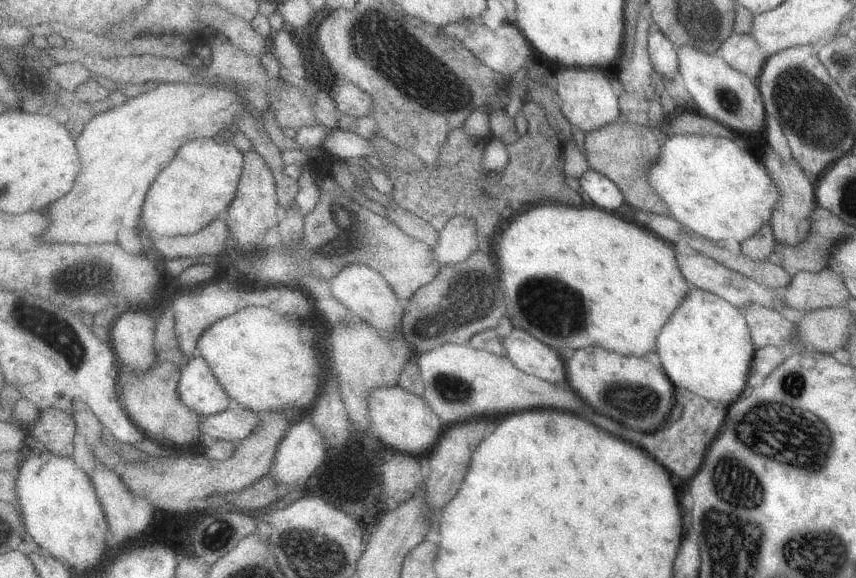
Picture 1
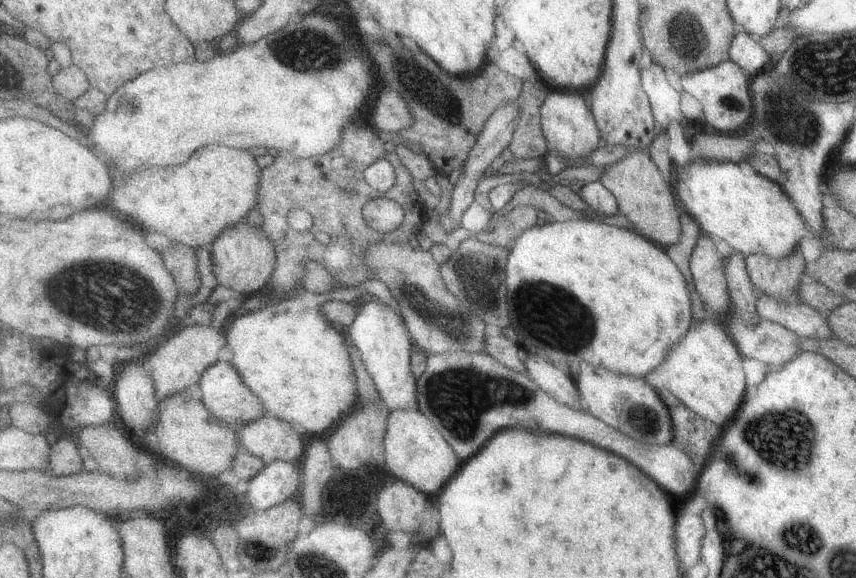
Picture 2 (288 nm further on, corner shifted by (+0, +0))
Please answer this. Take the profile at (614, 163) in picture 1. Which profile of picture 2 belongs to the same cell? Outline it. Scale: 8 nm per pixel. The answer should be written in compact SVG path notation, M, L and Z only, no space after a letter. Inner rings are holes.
M629 148L629 154L619 160L617 164L611 164L603 176L601 182L615 194L621 206L621 214L641 232L647 240L655 240L655 244L661 244L665 248L679 242L681 228L679 228L679 214L673 204L673 196L667 190L667 184L661 180L651 156L647 150Z

